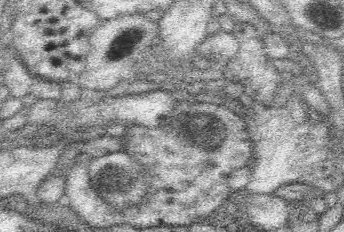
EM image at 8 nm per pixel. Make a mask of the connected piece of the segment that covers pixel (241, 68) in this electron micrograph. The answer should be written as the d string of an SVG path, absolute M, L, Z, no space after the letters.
M236 22L232 29L233 35L237 37L239 48L223 69L223 78L229 81L243 82L245 94L249 95L255 103L271 103L273 101L276 87L282 80L281 72L275 68L265 54L262 41L262 33L255 24L247 22Z

